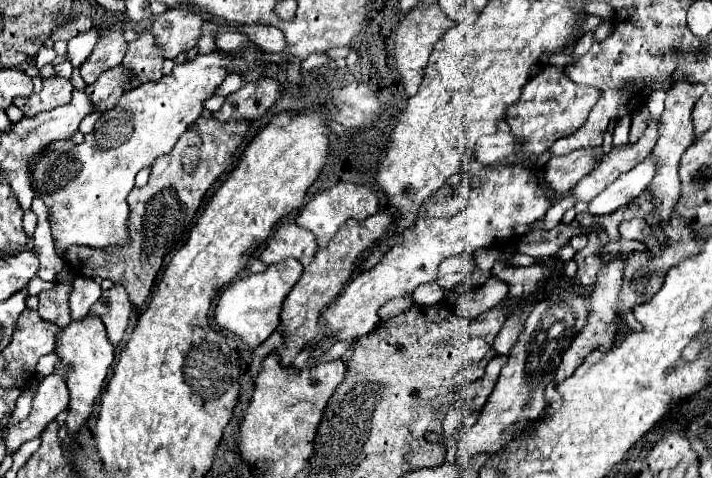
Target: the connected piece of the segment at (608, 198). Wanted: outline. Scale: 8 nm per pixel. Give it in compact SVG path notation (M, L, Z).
M649 155L637 167L623 173L617 181L613 181L609 187L605 187L589 203L589 211L593 215L605 215L605 213L613 213L615 209L631 203L637 195L641 195L647 189L647 185L653 181L655 173L657 173L657 157Z

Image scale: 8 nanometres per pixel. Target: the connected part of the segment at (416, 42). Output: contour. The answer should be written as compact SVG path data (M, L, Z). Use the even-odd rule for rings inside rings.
M433 3L429 7L413 7L409 13L403 15L401 25L397 29L397 37L395 37L395 61L397 61L399 73L405 79L407 95L415 95L419 91L433 45L441 39L441 35L445 31L447 31L447 15L441 11L441 7L437 3Z

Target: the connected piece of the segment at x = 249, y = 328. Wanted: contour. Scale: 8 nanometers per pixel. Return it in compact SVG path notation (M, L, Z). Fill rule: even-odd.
M287 259L277 265L269 265L261 273L251 273L233 285L229 285L215 309L215 323L219 329L227 329L235 335L239 335L249 349L259 347L275 329L281 325L281 307L289 291L295 287L295 283L301 279L303 265L297 259Z

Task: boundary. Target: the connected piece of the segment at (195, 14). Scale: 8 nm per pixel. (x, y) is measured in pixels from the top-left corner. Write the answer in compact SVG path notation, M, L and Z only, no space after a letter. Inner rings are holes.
M171 7L155 17L151 31L157 35L157 45L165 49L167 59L175 59L177 53L197 47L205 19L199 11L189 7Z

